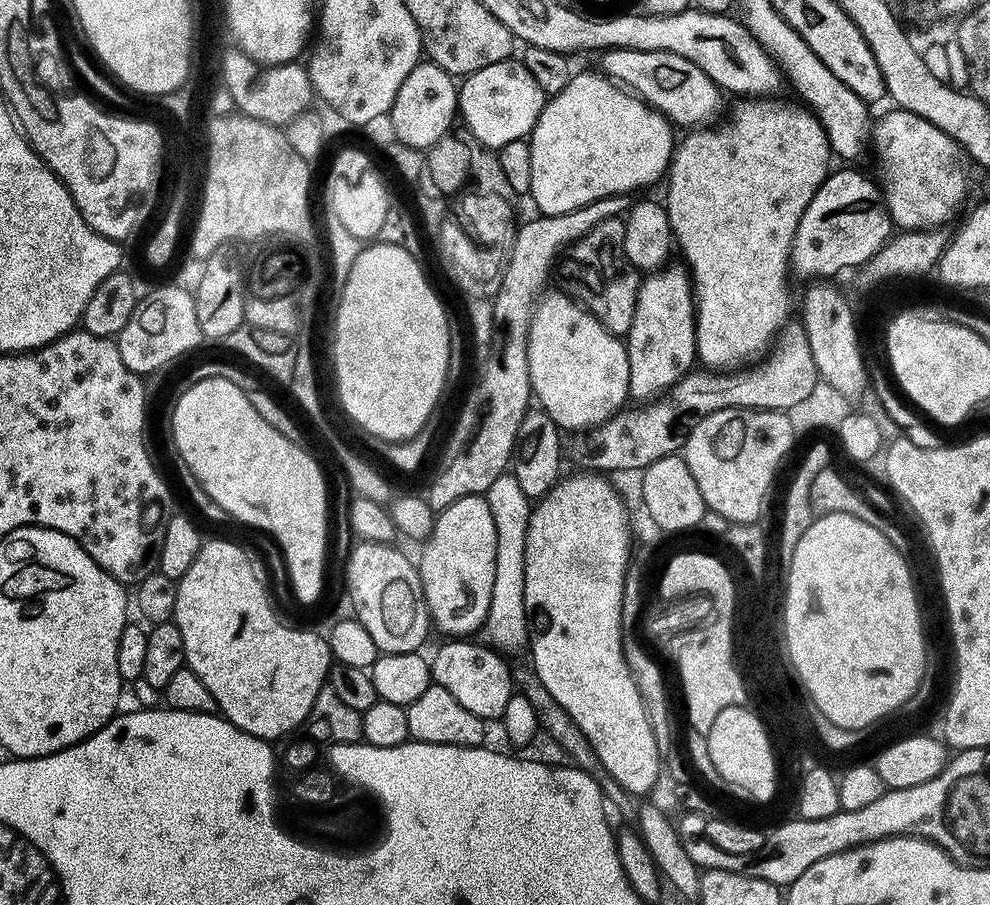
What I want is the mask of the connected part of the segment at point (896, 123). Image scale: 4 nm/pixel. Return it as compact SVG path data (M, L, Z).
M897 108L875 121L871 145L882 170L880 188L893 225L901 231L925 231L940 227L955 212L966 194L966 176L960 166L962 150L946 133L920 115Z

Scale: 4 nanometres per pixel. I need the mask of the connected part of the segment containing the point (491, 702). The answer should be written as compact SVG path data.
M452 638L447 642L449 644L442 645L433 656L430 656L433 685L448 690L458 700L460 706L465 707L466 710L485 722L491 722L492 719L495 721L500 718L503 711L506 710L506 704L514 693L512 672L508 669L507 662L504 661L507 659L501 653L485 646L483 643L481 643L482 645L471 644L473 641L468 638Z

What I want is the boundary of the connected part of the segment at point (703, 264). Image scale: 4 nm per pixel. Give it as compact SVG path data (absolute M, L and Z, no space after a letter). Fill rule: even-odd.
M780 98L737 99L735 101L737 104L733 106L728 121L721 128L701 126L689 131L685 135L688 137L681 144L679 141L675 145L672 162L669 164L666 173L668 197L663 197L662 203L668 212L669 226L671 235L674 237L675 247L677 249L680 247L680 252L684 255L683 263L691 275L696 308L696 354L699 363L704 363L701 365L708 370L736 370L757 358L763 357L769 345L779 337L780 329L789 323L788 280L790 281L790 257L795 231L798 230L799 219L802 218L803 211L810 205L815 192L822 186L833 167L834 153L816 112L809 110L800 102L791 104L788 100L776 99Z

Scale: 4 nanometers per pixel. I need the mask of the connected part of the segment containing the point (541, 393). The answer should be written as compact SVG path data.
M560 290L551 292L541 295L536 307L532 309L528 331L532 394L538 404L540 400L539 407L556 423L557 428L573 428L573 433L579 434L604 424L629 403L630 362L627 360L625 341L619 335L605 329L601 321L596 320L595 316L571 296Z

